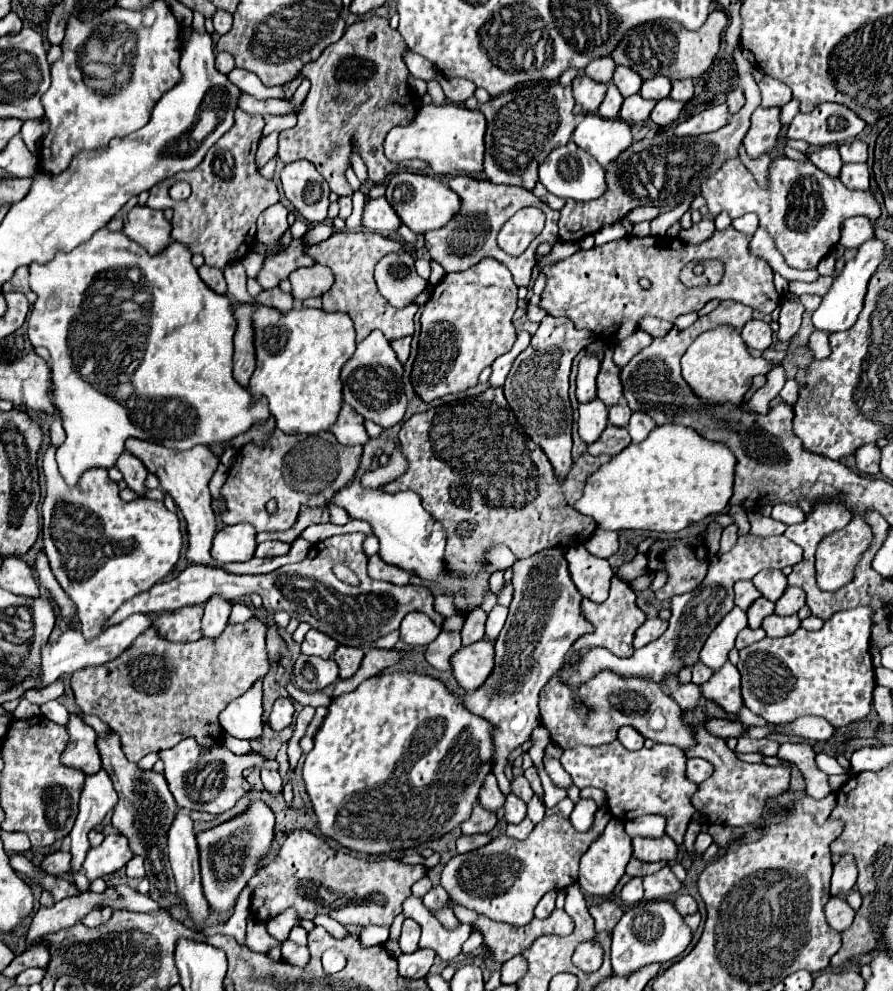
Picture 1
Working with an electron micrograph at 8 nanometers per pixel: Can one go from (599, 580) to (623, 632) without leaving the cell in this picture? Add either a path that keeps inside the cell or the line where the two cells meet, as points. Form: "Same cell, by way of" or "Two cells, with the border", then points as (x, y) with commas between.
Two cells, with the border (583, 597), (590, 598), (590, 600), (593, 600), (597, 603), (603, 602), (609, 596), (611, 579), (615, 576)

